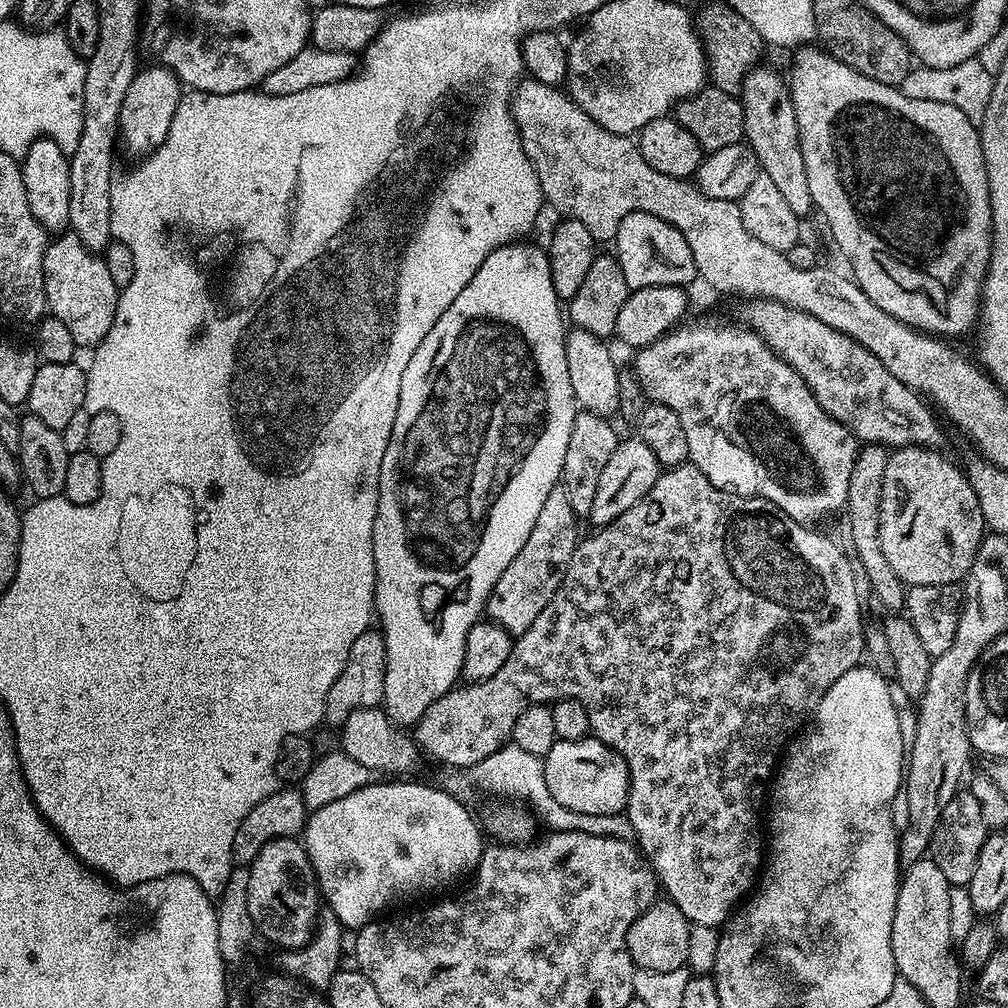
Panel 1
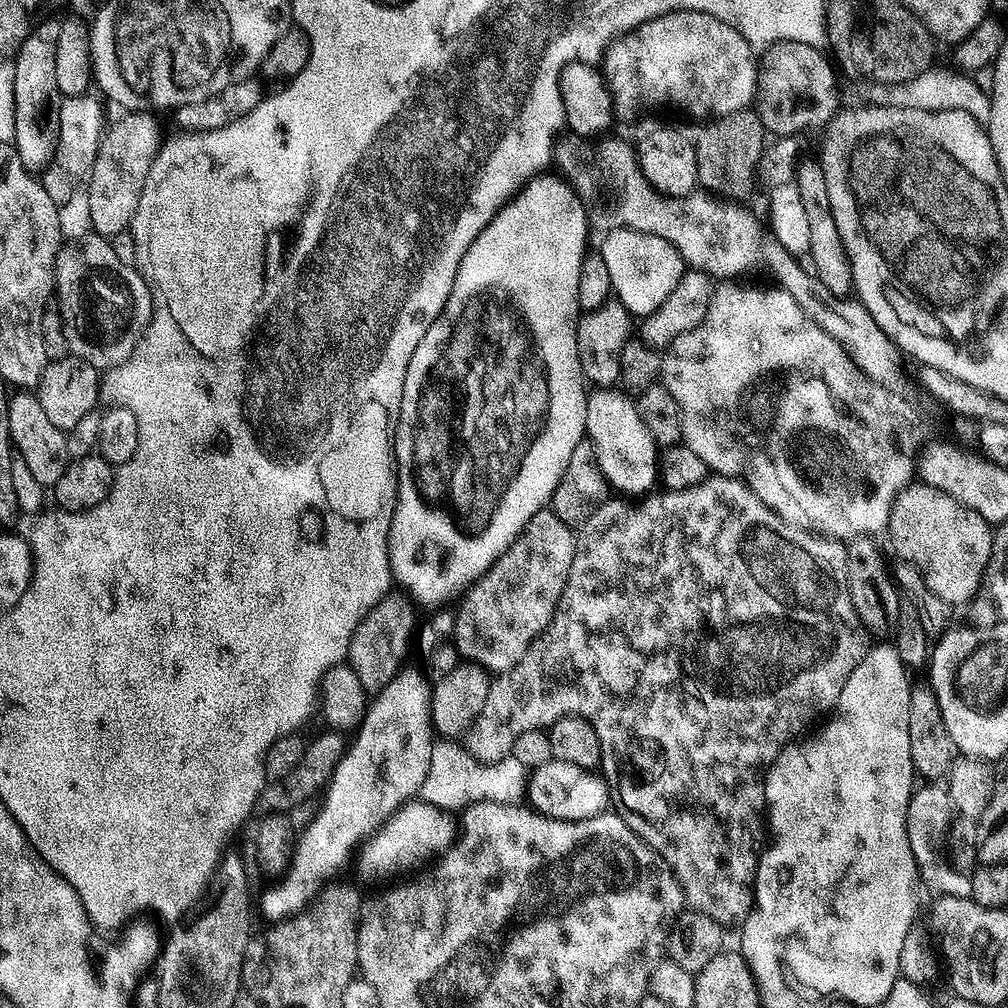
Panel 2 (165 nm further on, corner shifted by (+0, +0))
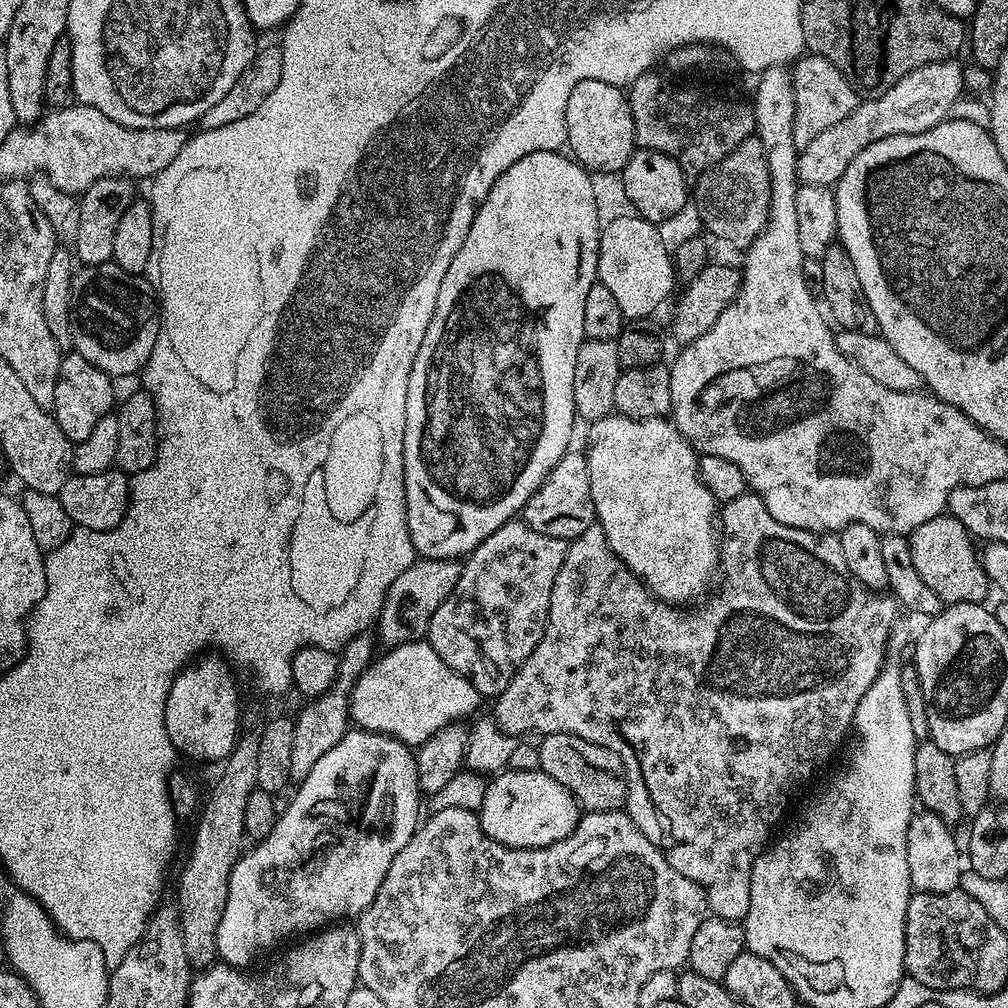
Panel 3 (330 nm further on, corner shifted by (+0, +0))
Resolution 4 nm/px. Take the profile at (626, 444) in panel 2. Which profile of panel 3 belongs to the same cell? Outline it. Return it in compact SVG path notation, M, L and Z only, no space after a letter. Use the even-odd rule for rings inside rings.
M613 414L601 420L591 421L588 432L588 448L586 455L590 466L590 494L594 498L596 519L606 534L606 542L618 554L618 558L625 566L648 587L648 591L660 600L665 600L673 606L688 606L691 600L696 600L708 588L712 575L717 575L720 562L720 546L718 543L718 501L710 494L710 490L700 481L700 466L698 453L685 440L671 419L658 420L631 420L628 416Z

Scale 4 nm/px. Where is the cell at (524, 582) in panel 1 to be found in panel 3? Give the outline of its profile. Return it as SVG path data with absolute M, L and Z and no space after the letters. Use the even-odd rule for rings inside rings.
M523 519L506 521L463 561L464 569L452 595L434 610L426 639L429 646L458 674L466 676L484 698L495 698L530 658L542 638L550 610L554 578L562 570L569 541L530 530Z

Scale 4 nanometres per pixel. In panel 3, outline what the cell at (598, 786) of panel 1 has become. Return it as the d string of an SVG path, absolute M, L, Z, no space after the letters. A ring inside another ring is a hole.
M504 770L487 781L478 815L485 834L502 842L507 848L545 848L566 838L576 829L582 809L570 794L570 790L566 790L562 782L554 782L554 778L550 778L546 773L539 770L532 772Z

